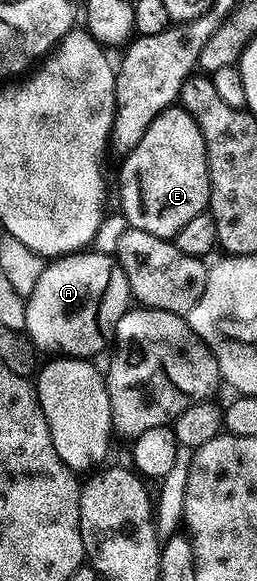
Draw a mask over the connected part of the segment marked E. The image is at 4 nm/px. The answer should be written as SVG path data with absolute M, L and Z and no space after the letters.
M174 104L159 112L159 116L151 120L151 128L143 132L143 140L139 140L139 144L135 144L135 148L128 151L124 158L117 194L121 197L121 214L129 221L126 223L132 229L173 240L176 239L179 228L183 228L183 224L195 220L195 216L206 213L209 205L208 152L205 150L199 124L182 105Z

